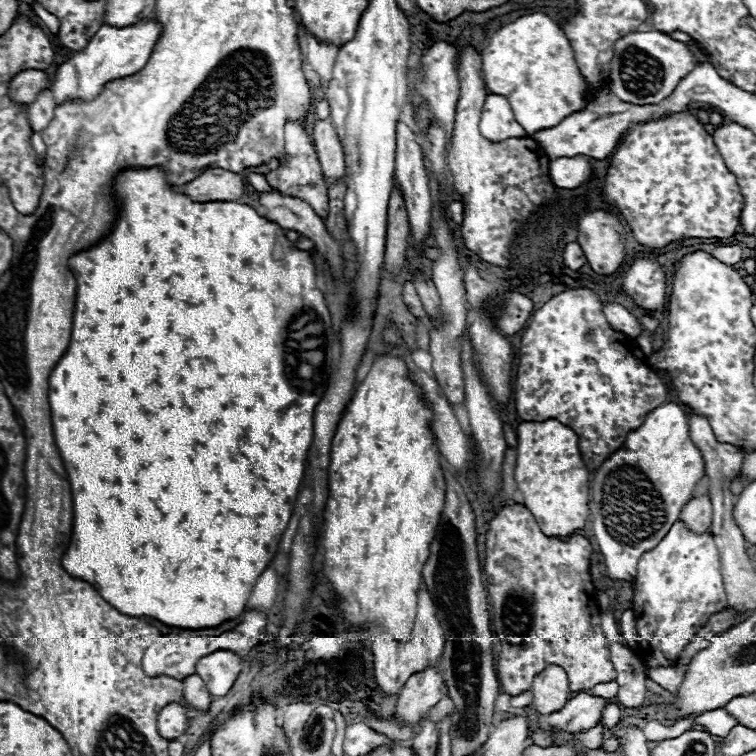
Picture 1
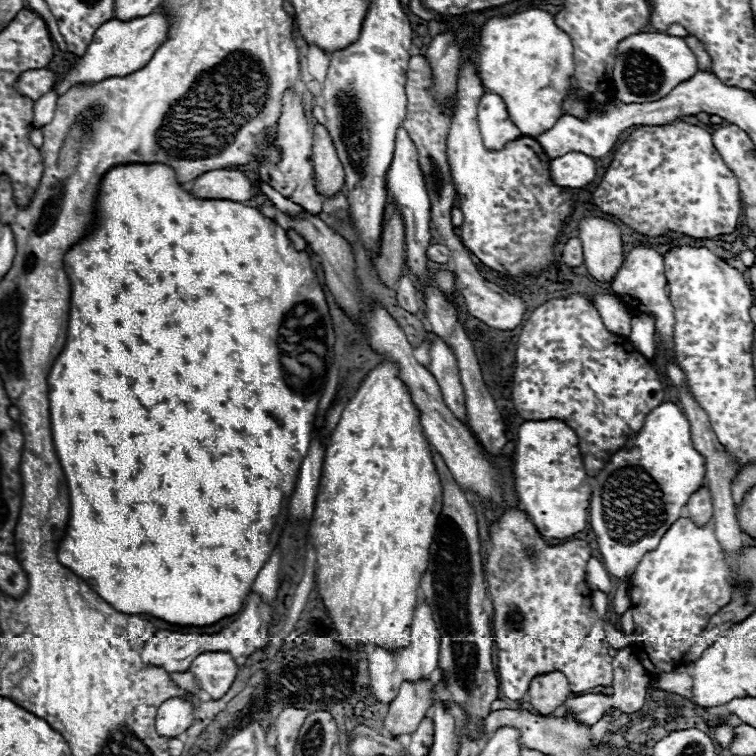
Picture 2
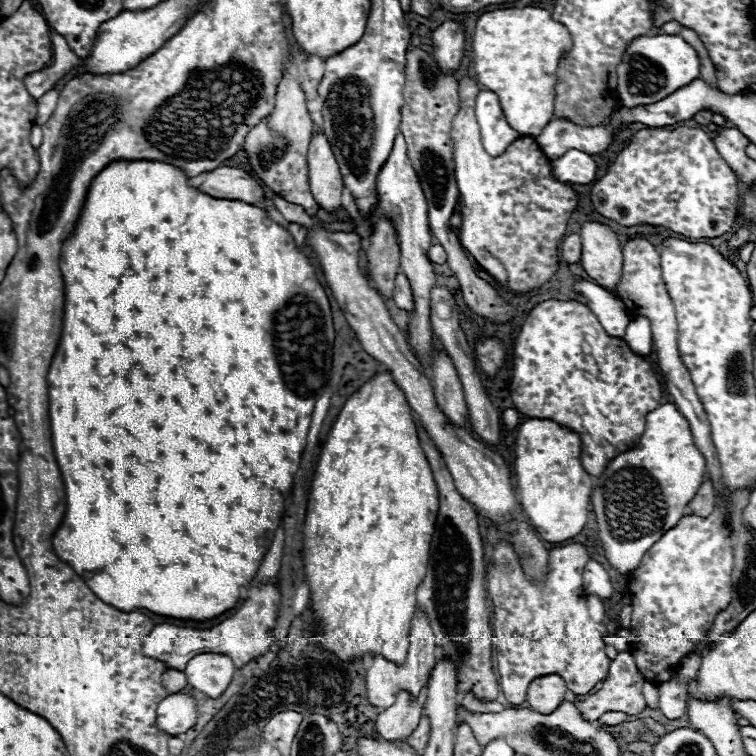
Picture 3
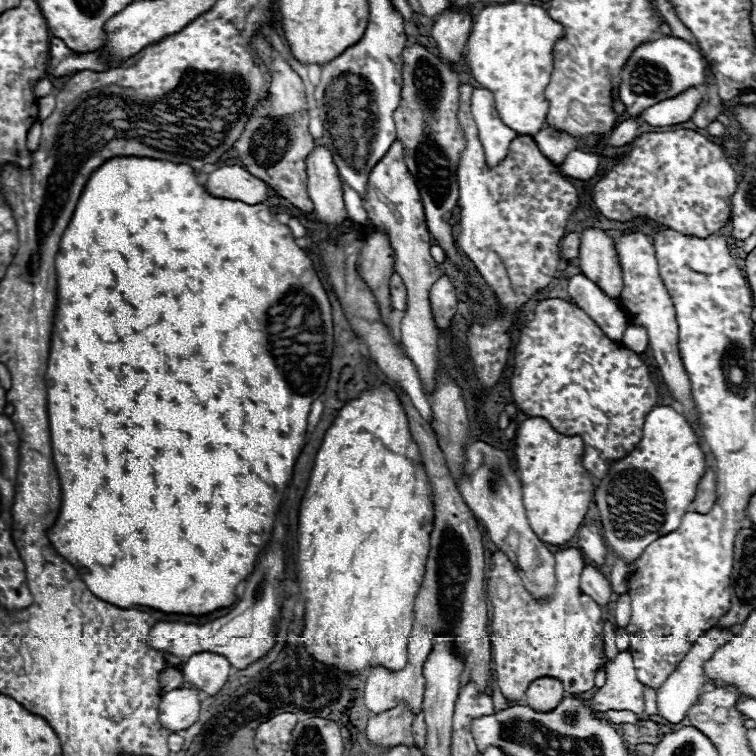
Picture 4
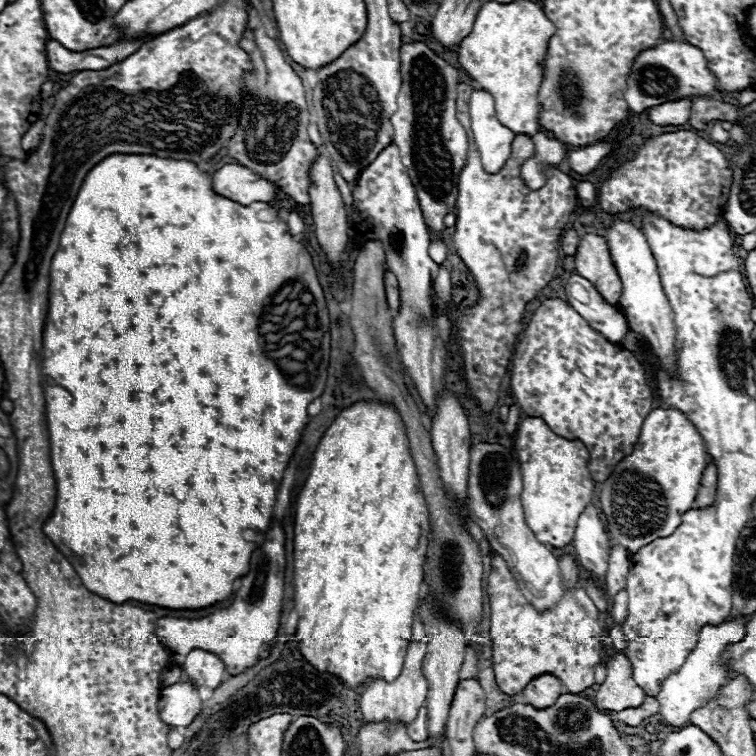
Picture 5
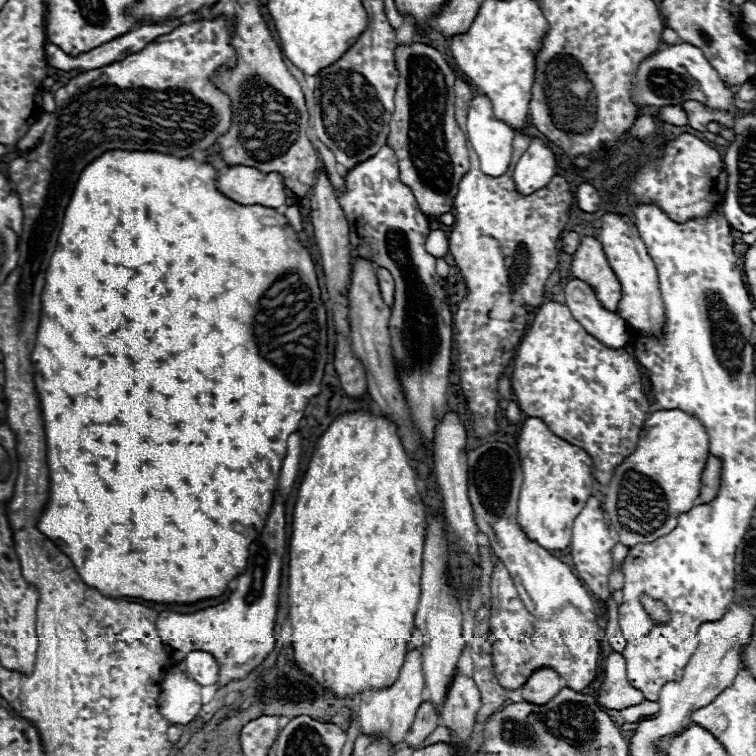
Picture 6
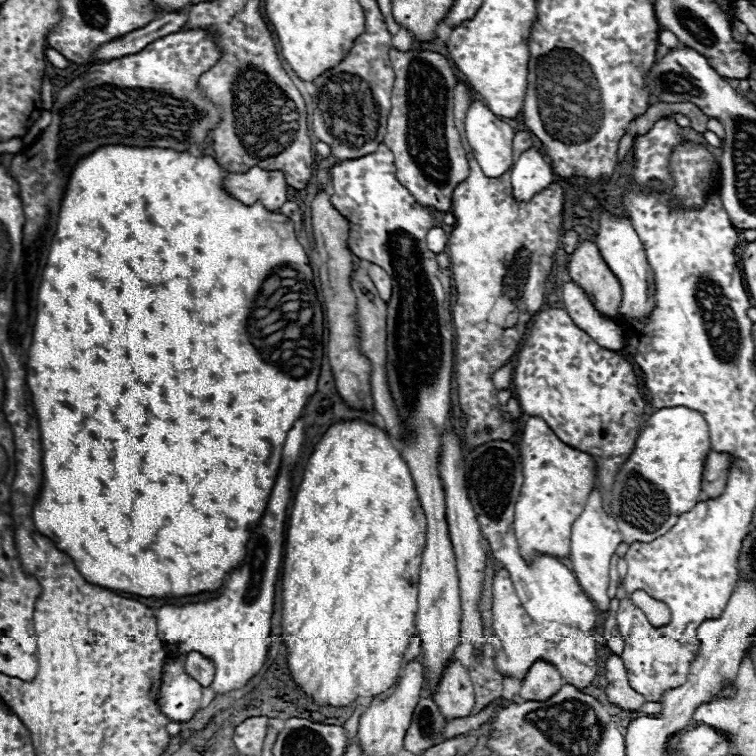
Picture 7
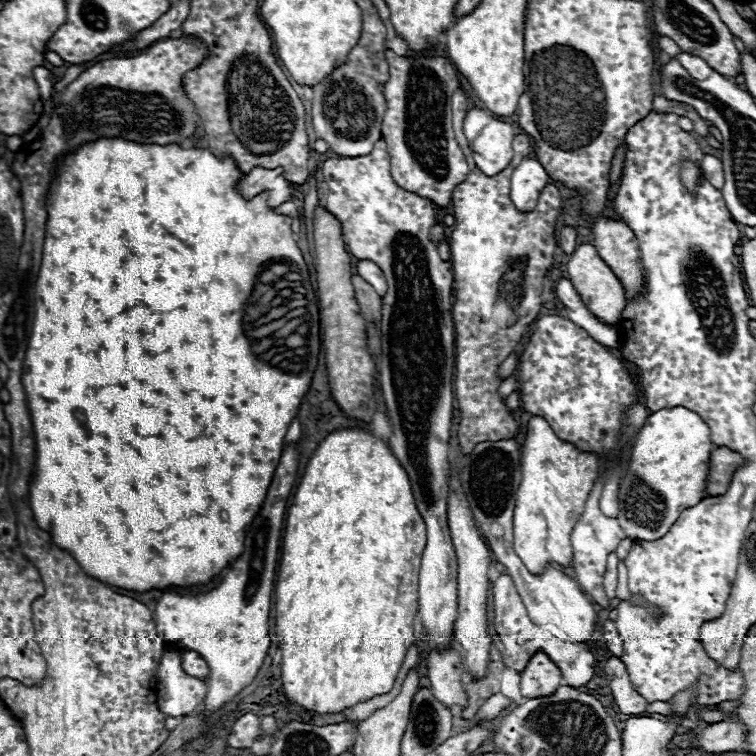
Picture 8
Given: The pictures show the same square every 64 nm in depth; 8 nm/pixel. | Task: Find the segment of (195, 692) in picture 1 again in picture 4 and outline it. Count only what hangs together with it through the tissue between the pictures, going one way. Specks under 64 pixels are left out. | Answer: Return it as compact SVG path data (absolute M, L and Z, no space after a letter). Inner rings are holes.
M168 666L168 668L164 668L164 672L160 674L160 684L162 684L162 688L168 692L168 690L174 690L174 688L180 688L182 684L184 684L184 676L182 676L182 672L178 670L178 668L172 668L172 666Z

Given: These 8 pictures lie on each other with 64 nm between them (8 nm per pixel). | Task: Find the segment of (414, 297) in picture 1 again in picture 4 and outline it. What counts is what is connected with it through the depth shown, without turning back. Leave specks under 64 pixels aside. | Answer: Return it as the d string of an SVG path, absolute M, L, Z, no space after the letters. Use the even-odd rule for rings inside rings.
M392 274L392 278L390 278L390 302L392 302L392 308L396 308L396 310L406 308L406 288L398 274Z

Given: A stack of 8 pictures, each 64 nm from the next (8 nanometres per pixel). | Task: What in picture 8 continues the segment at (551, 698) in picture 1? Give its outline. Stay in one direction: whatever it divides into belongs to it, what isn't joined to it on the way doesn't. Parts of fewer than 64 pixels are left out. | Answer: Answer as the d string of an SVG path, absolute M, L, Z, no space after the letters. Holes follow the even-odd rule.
M536 652L524 672L522 672L522 696L524 698L542 698L542 696L550 696L552 692L558 690L562 680L562 674L558 670L558 666L544 654L544 652Z

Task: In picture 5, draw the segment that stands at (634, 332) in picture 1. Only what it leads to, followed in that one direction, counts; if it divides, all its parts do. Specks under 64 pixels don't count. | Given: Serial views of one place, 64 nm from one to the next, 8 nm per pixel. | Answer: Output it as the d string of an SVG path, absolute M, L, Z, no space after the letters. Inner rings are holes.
M572 274L566 284L566 302L588 320L590 328L596 328L608 342L622 344L628 334L628 322L624 320L624 314L610 306L598 290L582 276Z

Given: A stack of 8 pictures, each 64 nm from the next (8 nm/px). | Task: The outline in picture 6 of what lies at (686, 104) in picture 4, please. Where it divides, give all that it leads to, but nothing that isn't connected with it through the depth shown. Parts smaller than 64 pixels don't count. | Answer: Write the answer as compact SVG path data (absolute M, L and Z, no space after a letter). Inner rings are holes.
M662 106L658 110L658 118L666 124L676 124L676 126L684 126L686 122L686 112L680 106Z

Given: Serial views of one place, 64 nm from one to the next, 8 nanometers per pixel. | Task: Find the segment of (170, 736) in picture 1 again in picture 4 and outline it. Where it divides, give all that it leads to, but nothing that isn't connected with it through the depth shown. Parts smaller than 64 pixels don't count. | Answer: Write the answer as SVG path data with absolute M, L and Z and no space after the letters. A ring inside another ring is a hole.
M182 686L162 696L158 706L158 720L170 732L178 732L190 728L198 720L198 712L200 712L198 692L194 688Z

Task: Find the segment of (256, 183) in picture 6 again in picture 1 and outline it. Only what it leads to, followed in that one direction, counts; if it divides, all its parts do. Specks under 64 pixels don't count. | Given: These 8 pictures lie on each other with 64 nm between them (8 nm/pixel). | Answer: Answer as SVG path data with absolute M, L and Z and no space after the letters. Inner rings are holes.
M212 168L194 178L184 186L184 194L194 202L212 202L212 200L240 200L246 192L246 180L222 168Z

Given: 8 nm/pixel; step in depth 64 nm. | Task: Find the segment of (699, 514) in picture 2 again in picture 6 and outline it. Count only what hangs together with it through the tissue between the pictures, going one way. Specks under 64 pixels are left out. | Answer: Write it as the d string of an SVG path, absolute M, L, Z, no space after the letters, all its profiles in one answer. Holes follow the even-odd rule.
M710 456L702 474L702 488L700 488L700 496L698 500L702 504L710 502L718 490L720 490L720 468L722 468L722 460L716 456Z

